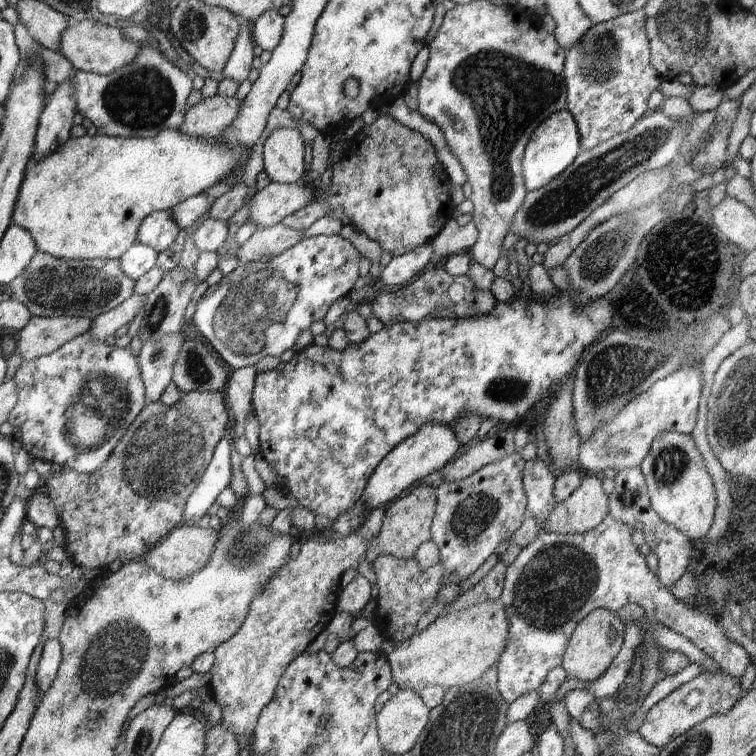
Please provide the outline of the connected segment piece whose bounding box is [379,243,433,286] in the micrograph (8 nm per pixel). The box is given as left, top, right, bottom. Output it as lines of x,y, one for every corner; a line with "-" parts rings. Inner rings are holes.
431,243
414,248
412,252
392,257
389,264
379,276
379,280
386,285
410,283
431,262
433,248

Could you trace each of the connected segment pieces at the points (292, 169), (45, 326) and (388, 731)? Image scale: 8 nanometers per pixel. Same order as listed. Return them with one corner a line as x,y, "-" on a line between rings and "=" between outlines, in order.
276,128
264,143
264,171
272,181
296,183
305,175
305,142
298,128
=
61,316
58,318
32,317
18,332
17,353
23,360
50,354
69,340
90,330
89,318
=
400,689
377,712
380,744
387,755
403,755
414,748
428,724
430,709
419,693

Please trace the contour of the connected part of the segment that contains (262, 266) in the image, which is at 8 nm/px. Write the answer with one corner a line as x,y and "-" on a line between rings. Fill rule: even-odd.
316,235
310,238
303,238
298,244
292,248
285,250
282,254
272,257
268,262
251,262
250,264
238,265
233,273
222,279
214,286
210,286
197,302
196,311
193,315
194,327
190,331
198,331
216,350
219,360
227,367
229,371
235,371
239,368
250,367
258,364
262,358
266,356
280,356
282,352
290,350
296,344
296,339
300,332
308,330
314,322
320,322
326,316
328,308
342,296
348,297
350,291
354,288
356,280
360,276
358,266
361,254
356,250
354,243
351,243
340,235

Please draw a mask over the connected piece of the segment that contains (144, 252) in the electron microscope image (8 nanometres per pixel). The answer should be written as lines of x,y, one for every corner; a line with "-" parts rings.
136,241
131,247
120,256
120,268
122,272
130,278
137,281
142,278
146,272
156,267
156,259
159,252
147,244

